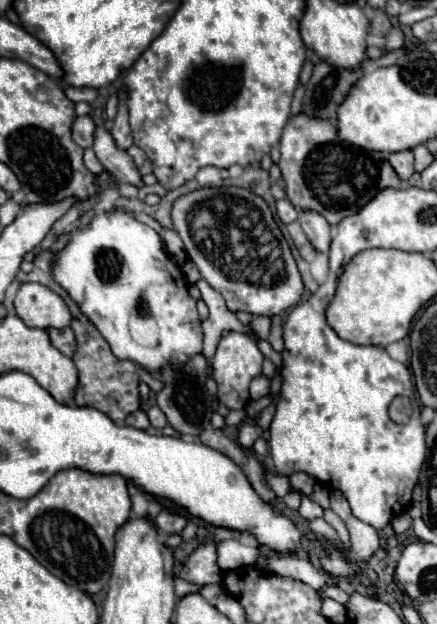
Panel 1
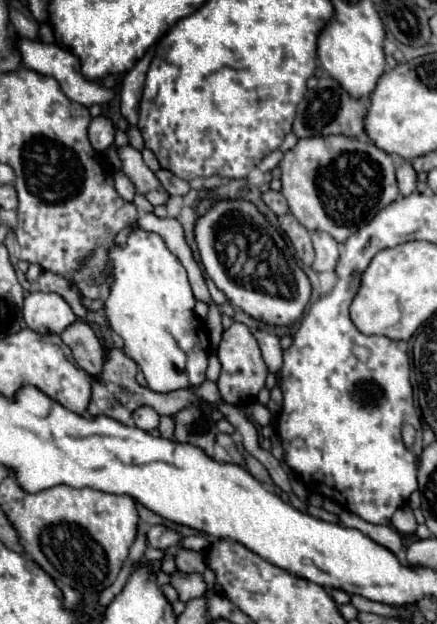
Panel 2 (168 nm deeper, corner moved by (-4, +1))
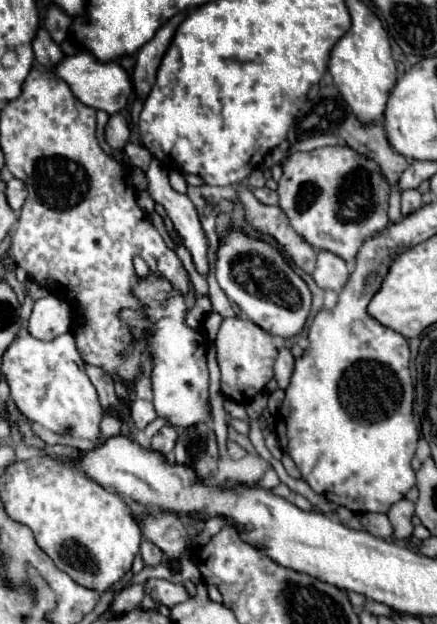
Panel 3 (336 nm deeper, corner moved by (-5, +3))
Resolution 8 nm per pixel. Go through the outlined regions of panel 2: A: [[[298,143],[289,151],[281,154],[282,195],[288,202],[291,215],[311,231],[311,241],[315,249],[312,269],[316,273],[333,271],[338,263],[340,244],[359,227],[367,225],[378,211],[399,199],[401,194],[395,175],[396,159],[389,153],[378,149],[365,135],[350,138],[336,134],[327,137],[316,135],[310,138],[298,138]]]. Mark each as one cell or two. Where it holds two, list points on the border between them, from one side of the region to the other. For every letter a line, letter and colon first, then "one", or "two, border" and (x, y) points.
A: two, border (311, 231), (324, 230), (341, 243)

